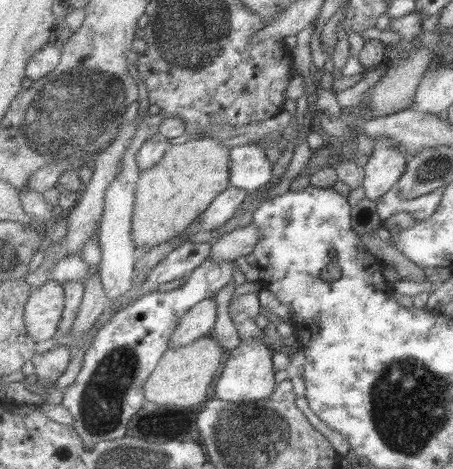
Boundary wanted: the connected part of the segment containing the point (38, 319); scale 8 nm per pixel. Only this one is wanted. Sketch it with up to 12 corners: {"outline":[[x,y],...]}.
{"outline":[[58,280],[34,289],[25,310],[36,342],[55,338],[65,308]]}

